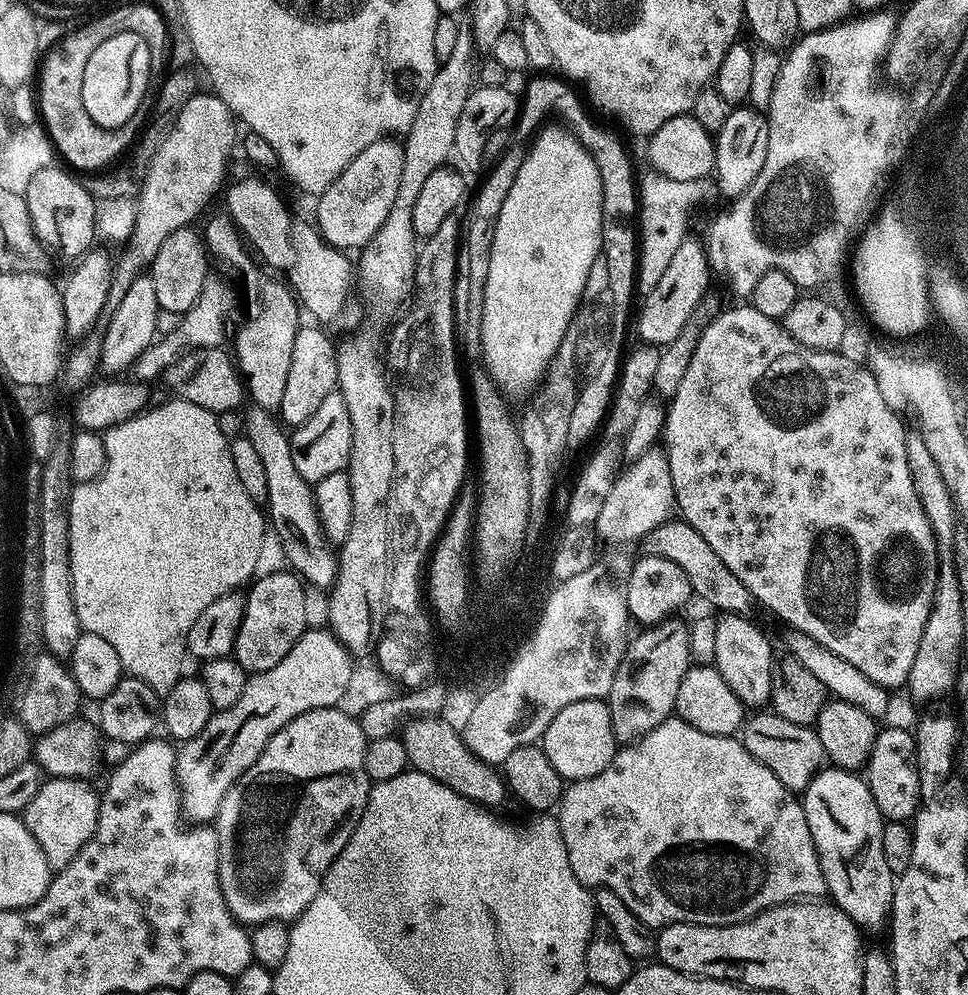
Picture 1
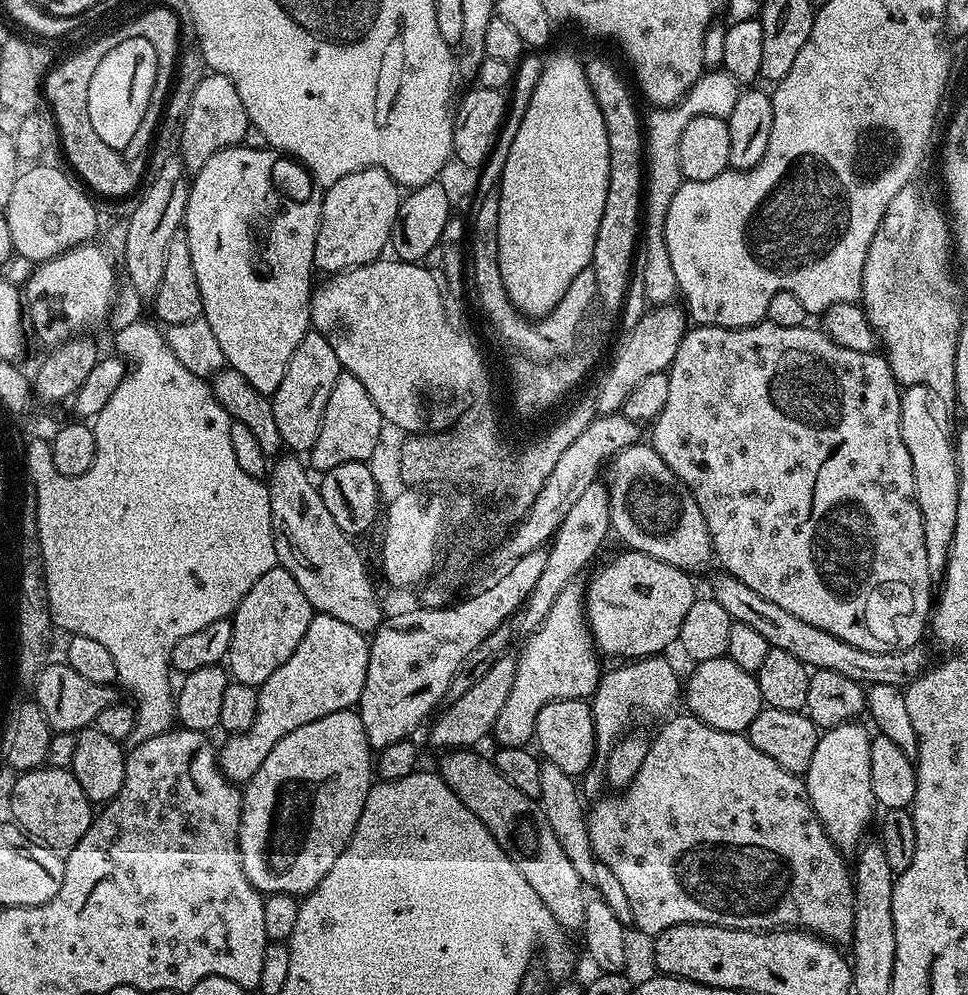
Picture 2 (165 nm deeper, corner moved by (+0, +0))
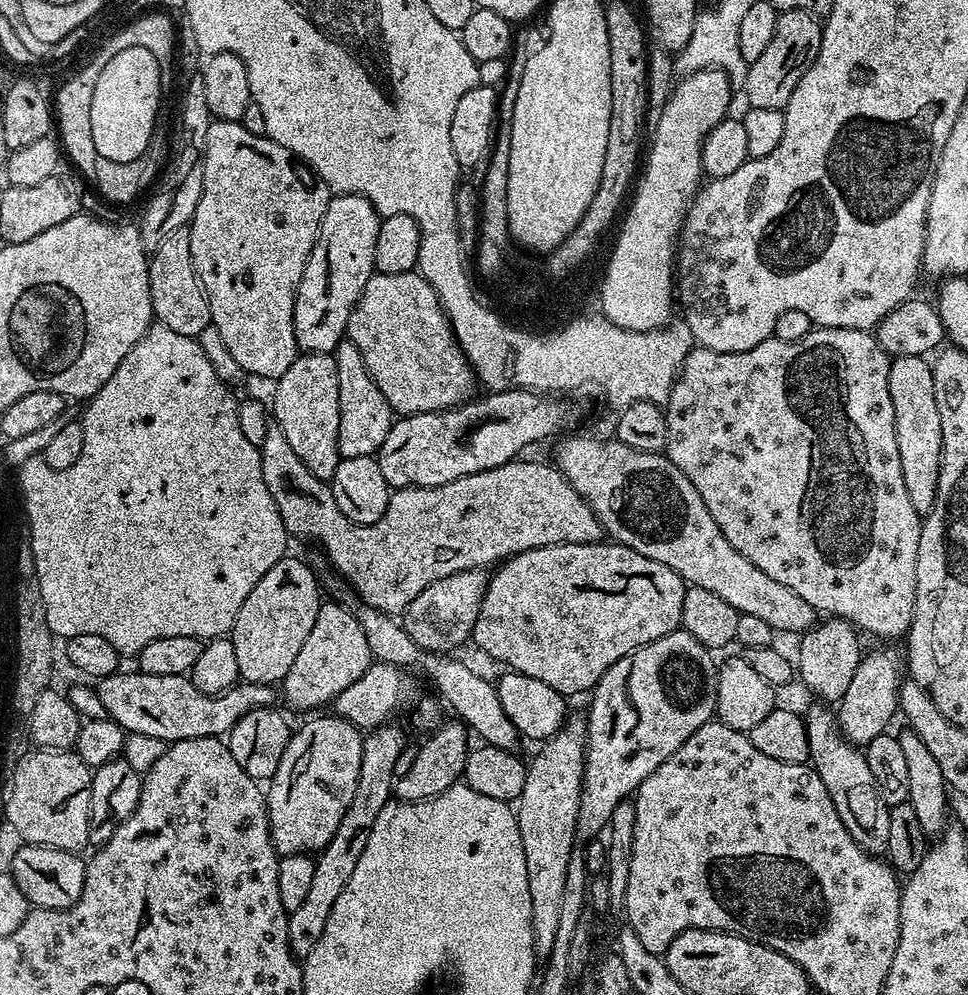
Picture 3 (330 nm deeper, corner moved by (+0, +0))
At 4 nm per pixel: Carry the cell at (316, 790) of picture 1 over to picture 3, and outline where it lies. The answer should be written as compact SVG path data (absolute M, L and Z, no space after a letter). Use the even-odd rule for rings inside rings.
M324 714L313 715L316 716L313 720L293 731L282 754L282 762L278 762L278 770L266 784L268 830L272 835L272 845L280 856L316 854L327 846L330 838L334 838L334 830L338 830L338 822L342 822L342 814L346 814L346 806L350 806L350 798L354 798L354 786L358 786L364 745L361 729L341 716L320 715Z

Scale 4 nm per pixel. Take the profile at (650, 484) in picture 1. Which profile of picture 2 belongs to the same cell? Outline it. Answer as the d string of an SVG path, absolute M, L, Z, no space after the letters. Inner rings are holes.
M576 582L567 584L562 594L554 598L554 606L550 606L550 614L546 614L546 618L535 630L527 633L525 640L528 641L521 646L520 652L518 651L514 686L510 686L510 698L506 698L506 706L502 706L494 729L494 737L496 736L497 740L495 743L501 748L523 748L535 737L538 710L542 710L544 704L555 700L588 700L600 685L601 657L586 627L584 592L581 585L580 588L578 585L579 583Z

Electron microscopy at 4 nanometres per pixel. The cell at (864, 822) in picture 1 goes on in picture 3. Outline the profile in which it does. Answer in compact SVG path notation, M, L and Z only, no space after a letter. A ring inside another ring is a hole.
M876 648L861 659L846 694L838 701L840 732L851 744L866 746L874 738L885 735L888 723L898 712L900 681L906 664L892 648Z

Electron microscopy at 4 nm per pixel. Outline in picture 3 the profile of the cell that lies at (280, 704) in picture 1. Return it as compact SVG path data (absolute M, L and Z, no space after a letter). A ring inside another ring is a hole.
M321 603L318 618L314 618L314 630L310 630L302 650L298 650L298 658L294 658L294 666L290 666L282 681L282 700L292 708L323 709L320 707L331 705L346 686L358 682L373 660L357 617L340 604Z

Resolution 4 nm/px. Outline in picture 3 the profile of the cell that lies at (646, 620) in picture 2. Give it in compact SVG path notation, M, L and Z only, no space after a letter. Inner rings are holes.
M601 542L599 544L555 544L545 548L535 548L520 552L517 556L509 556L488 577L486 594L482 598L482 606L478 610L478 622L474 622L474 630L470 637L471 643L477 644L486 655L500 664L505 664L505 669L521 672L523 676L538 678L538 682L546 682L546 686L554 686L566 698L572 698L579 692L591 693L596 683L626 654L662 638L666 634L677 631L681 627L682 602L686 585L684 579L670 566L662 566L662 562L654 562L654 558L646 558L634 550L630 550L625 544L615 542Z

